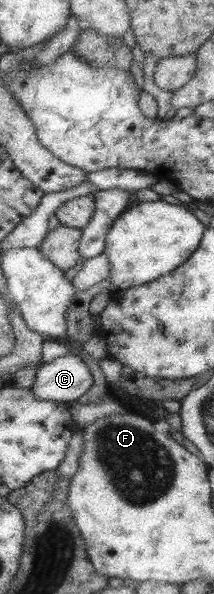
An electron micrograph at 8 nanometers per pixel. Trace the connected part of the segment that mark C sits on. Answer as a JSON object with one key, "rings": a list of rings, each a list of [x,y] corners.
{"rings":[[[66,354],[40,364],[29,389],[41,400],[68,403],[88,392],[91,385],[92,374],[87,365],[80,357]]]}

